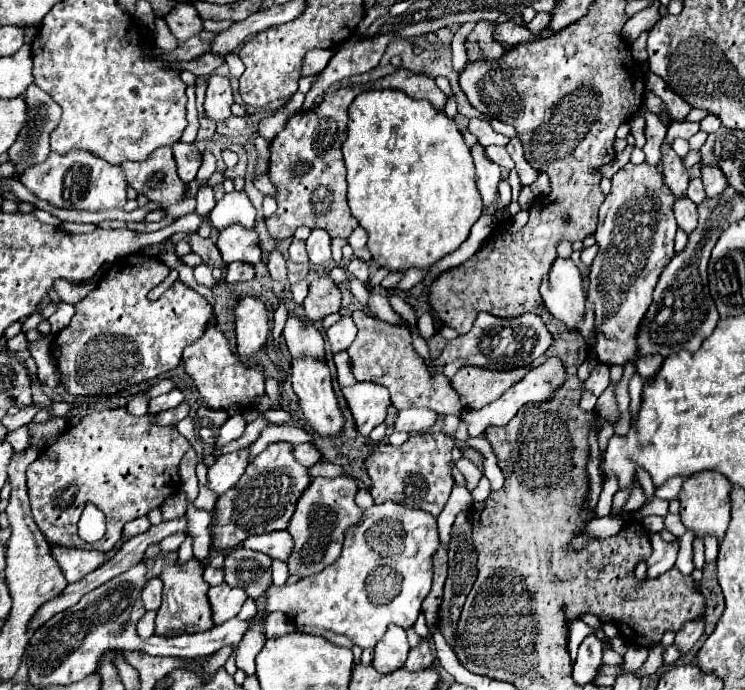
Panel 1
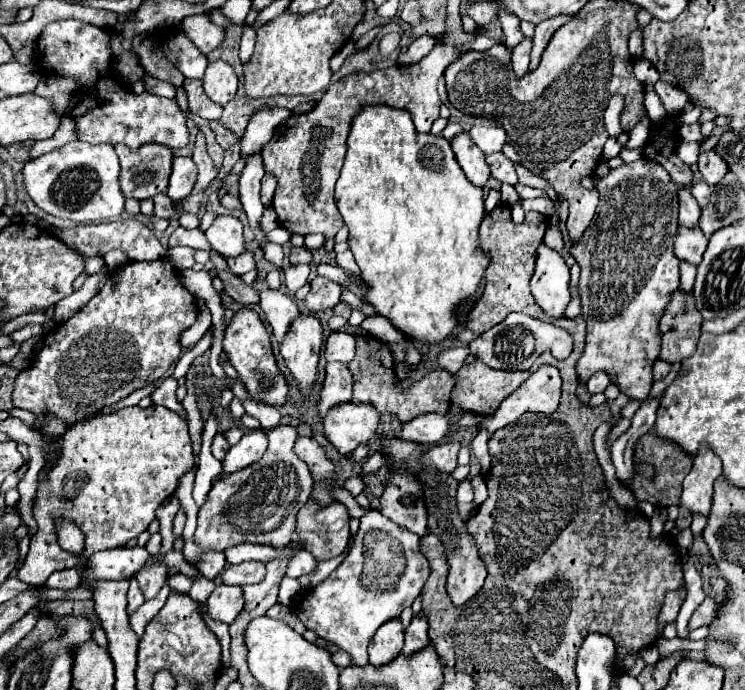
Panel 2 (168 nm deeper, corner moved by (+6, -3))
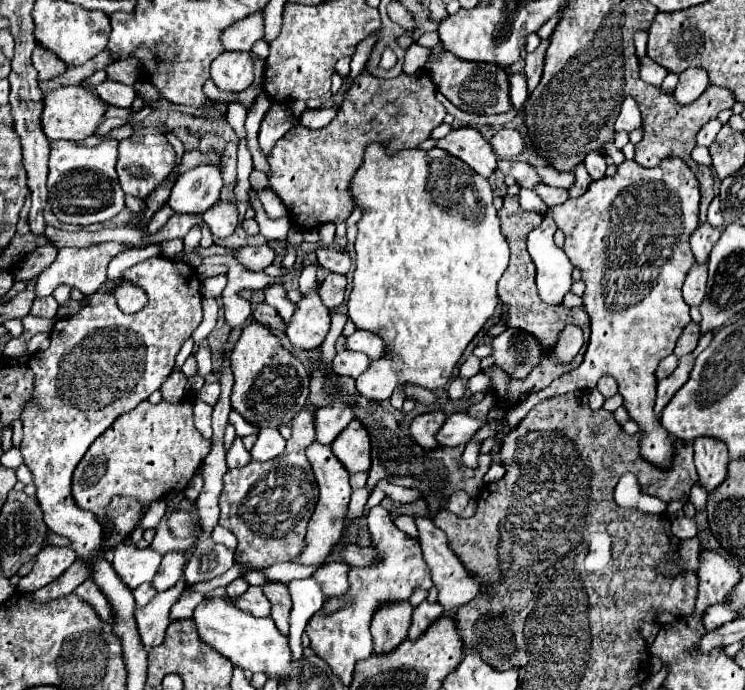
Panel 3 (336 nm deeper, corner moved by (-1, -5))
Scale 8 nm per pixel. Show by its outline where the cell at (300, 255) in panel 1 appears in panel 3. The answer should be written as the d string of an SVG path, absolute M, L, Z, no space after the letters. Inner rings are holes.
M319 247L315 251L315 265L331 273L347 273L351 267L351 259L347 253L337 251L335 247Z

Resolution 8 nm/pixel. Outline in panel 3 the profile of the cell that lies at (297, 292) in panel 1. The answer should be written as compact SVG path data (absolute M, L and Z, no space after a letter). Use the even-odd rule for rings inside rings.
M309 265L301 272L299 277L299 291L309 295L309 289L315 289L317 285L317 265Z

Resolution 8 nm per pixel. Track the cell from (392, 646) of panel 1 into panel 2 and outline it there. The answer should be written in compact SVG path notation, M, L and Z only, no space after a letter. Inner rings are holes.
M400 619L380 625L380 629L374 633L374 637L368 645L370 663L376 667L390 663L394 657L400 655L402 645L404 645L404 627L402 627Z

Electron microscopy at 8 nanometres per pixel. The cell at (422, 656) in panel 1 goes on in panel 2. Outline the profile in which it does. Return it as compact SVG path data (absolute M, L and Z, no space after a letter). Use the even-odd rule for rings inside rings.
M424 613L414 615L410 625L406 627L406 643L404 643L402 653L412 655L412 653L424 649L428 643L430 643L430 639L428 639L428 619L424 617Z

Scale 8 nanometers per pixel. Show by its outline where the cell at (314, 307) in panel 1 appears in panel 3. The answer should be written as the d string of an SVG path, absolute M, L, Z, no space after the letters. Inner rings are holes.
M329 273L323 279L323 283L319 287L319 297L325 303L325 307L329 307L329 311L335 311L345 301L345 287L347 287L345 275Z

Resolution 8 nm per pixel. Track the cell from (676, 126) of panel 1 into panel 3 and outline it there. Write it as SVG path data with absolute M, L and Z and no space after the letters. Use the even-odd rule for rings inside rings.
M711 119L707 125L703 125L701 127L701 131L697 133L697 145L711 145L713 143L713 139L715 139L715 135L719 133L719 129L721 129L721 123L719 123L719 119Z

